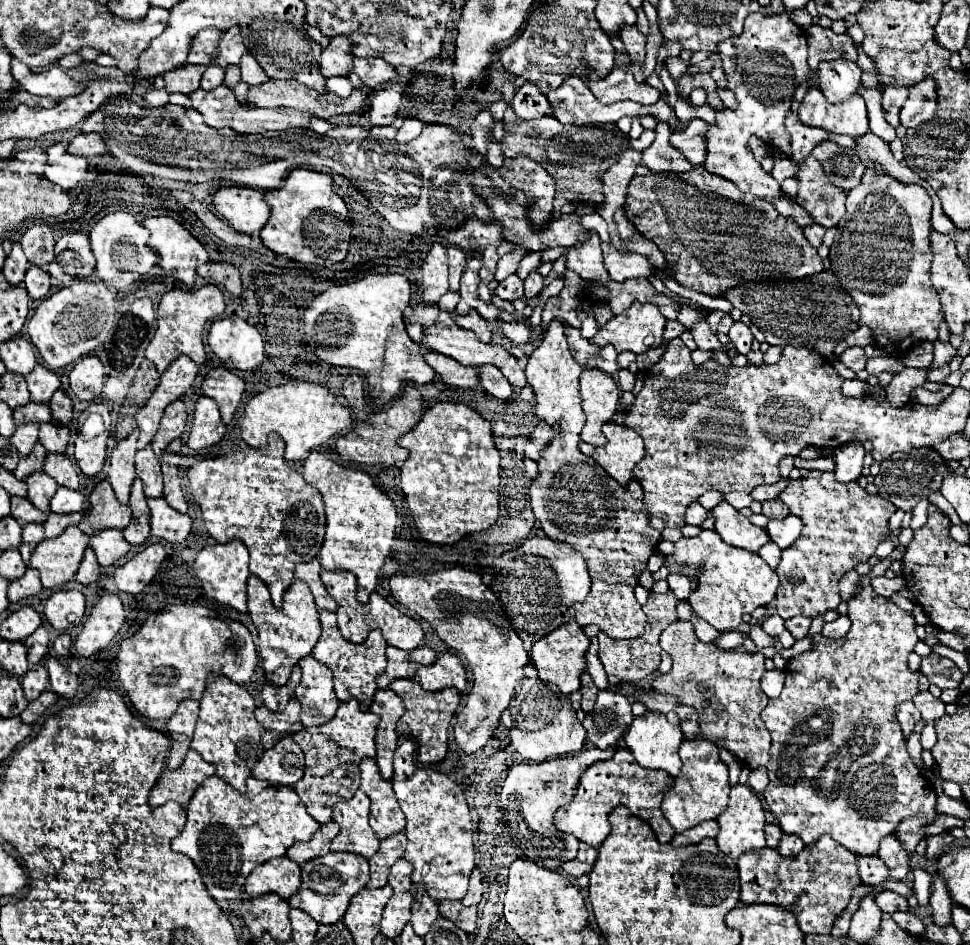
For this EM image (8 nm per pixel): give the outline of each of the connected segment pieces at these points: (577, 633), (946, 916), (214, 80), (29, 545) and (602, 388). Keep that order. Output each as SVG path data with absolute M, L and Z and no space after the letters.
M570 619L564 625L560 625L550 635L542 637L540 641L536 641L532 645L532 663L538 669L538 677L542 681L554 683L564 695L570 695L570 693L578 691L578 687L580 687L580 673L586 669L584 653L586 653L588 645L590 645L590 639L584 635L582 627L574 619Z
M934 875L934 891L930 897L930 907L932 907L932 919L936 925L944 927L950 923L952 901L950 901L950 895L946 893L946 887L942 885L942 879L938 875Z
M210 65L210 67L206 67L206 71L202 75L200 89L216 89L222 85L222 81L224 81L224 69Z
M28 523L22 531L22 545L20 545L20 555L26 563L26 567L30 567L30 555L32 551L36 549L36 545L44 539L44 533L42 533L42 525L38 523Z
M586 369L580 375L580 395L586 413L582 441L602 447L606 443L606 437L602 437L602 425L616 413L620 391L608 373L600 369Z

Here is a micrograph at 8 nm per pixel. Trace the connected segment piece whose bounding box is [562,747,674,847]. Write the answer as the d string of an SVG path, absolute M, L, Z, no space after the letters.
M620 747L620 749L616 749L616 753L610 761L600 761L592 769L586 769L586 773L582 775L582 781L576 789L574 799L566 805L566 813L562 813L562 817L566 817L566 831L572 833L574 837L578 837L582 843L588 843L590 847L600 847L602 841L610 833L608 815L612 813L614 807L624 805L636 817L642 817L646 823L652 825L656 839L660 843L668 843L674 835L674 829L662 815L660 801L662 801L666 789L670 789L672 785L674 785L674 779L666 771L650 771L650 769L640 767L634 761L632 753L628 753L628 749L624 749L624 747Z

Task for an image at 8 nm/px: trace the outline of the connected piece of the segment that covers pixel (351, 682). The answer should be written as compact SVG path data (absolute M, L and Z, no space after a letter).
M320 611L320 621L322 621L322 635L312 649L312 657L334 673L334 691L340 701L358 699L360 709L368 711L372 705L372 697L378 691L376 677L380 673L384 673L384 669L386 669L386 647L388 645L386 645L382 633L370 631L370 635L364 643L354 645L354 643L344 641L344 637L340 635L340 631L336 627L336 613Z

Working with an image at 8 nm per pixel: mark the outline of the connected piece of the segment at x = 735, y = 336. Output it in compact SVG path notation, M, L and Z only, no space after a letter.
M736 321L736 323L730 327L728 337L730 337L730 341L734 343L734 347L736 347L738 353L742 353L742 355L748 355L748 353L750 353L750 345L752 345L754 335L752 335L750 327L746 327L742 321Z

